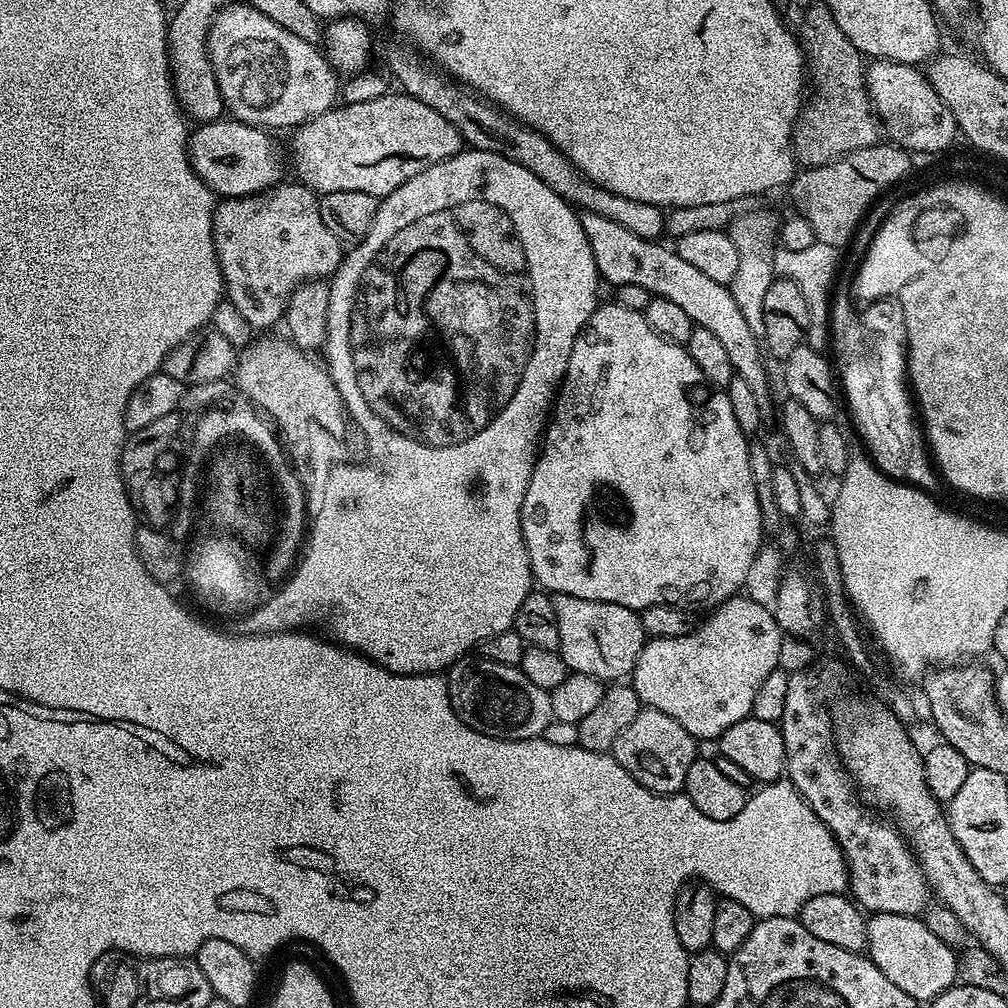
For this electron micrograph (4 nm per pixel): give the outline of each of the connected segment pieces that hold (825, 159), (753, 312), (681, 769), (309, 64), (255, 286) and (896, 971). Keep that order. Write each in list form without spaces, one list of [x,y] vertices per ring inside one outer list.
[[[814,2],[803,9],[804,21],[798,27],[798,39],[806,57],[806,68],[810,73],[810,84],[816,87],[816,93],[811,93],[806,107],[801,111],[800,119],[792,129],[792,153],[801,169],[817,168],[823,164],[834,162],[854,150],[862,150],[866,146],[881,143],[882,125],[876,109],[872,107],[872,99],[868,97],[868,78],[866,75],[865,57],[842,34],[842,26],[834,22],[834,14],[828,9],[827,3]]]
[[[757,210],[741,217],[734,217],[726,231],[738,250],[738,274],[734,274],[730,289],[750,330],[757,337],[764,335],[764,303],[766,290],[770,290],[773,280],[777,279],[776,254],[778,233],[782,220],[772,212]]]
[[[641,707],[638,718],[622,730],[618,742],[614,742],[611,755],[642,786],[652,792],[676,794],[686,782],[686,770],[698,759],[698,741],[691,736],[670,714],[662,714],[662,710]]]
[[[247,2],[225,3],[209,26],[207,42],[209,60],[213,64],[213,72],[225,109],[242,123],[253,124],[265,130],[275,130],[274,128],[295,130],[306,121],[313,120],[318,114],[330,111],[337,103],[338,73],[329,64],[327,55],[317,45],[302,42],[298,34],[282,30],[278,22],[270,22],[266,14],[254,10]]]
[[[299,182],[291,183],[276,183],[256,195],[221,199],[212,214],[212,237],[224,275],[226,300],[237,308],[254,330],[279,325],[296,289],[294,282],[288,280],[288,270],[292,266],[290,254],[294,248],[300,248],[300,220],[308,220],[308,196],[312,189]]]
[[[873,912],[867,917],[867,922],[868,959],[882,970],[882,974],[886,974],[886,978],[890,978],[890,982],[894,982],[894,986],[906,990],[910,998],[931,1002],[957,983],[957,953],[949,944],[942,942],[934,930],[927,928],[920,916]]]

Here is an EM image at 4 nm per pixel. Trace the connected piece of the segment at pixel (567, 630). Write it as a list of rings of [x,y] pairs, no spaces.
[[[552,596],[558,618],[560,657],[573,673],[581,672],[601,682],[620,682],[631,677],[646,643],[641,613],[610,602],[594,602],[573,596]]]

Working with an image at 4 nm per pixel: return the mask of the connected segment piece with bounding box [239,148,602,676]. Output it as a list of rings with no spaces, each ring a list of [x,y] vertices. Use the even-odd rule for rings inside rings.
[[[477,148],[461,150],[456,155],[422,170],[422,174],[414,174],[414,178],[410,178],[410,182],[402,182],[402,186],[398,186],[398,190],[383,197],[376,205],[374,222],[370,226],[370,230],[362,239],[347,249],[344,259],[340,261],[339,270],[335,276],[331,277],[328,284],[330,314],[326,318],[326,338],[322,349],[323,355],[328,355],[328,361],[326,361],[328,373],[332,376],[338,394],[342,394],[342,402],[348,408],[351,423],[360,427],[360,432],[364,435],[365,442],[368,443],[368,468],[346,466],[342,470],[327,473],[325,480],[328,481],[325,482],[324,493],[320,496],[320,509],[317,512],[315,509],[314,515],[311,517],[304,551],[300,559],[296,561],[292,575],[277,587],[280,589],[269,600],[262,601],[260,605],[257,603],[243,617],[245,620],[241,622],[239,631],[246,636],[257,636],[271,632],[291,632],[308,626],[304,624],[313,624],[316,628],[325,628],[329,632],[327,635],[335,643],[353,652],[358,652],[361,656],[367,656],[369,660],[373,660],[375,664],[380,664],[386,670],[397,672],[403,676],[427,676],[443,673],[451,668],[456,661],[465,659],[471,653],[468,652],[471,648],[479,649],[484,640],[494,638],[495,635],[511,629],[516,623],[518,606],[522,606],[522,602],[526,602],[529,592],[533,591],[534,588],[532,567],[520,525],[520,511],[522,510],[522,502],[526,498],[526,486],[532,477],[538,449],[541,447],[542,437],[550,419],[554,393],[559,389],[560,381],[564,378],[564,371],[570,362],[570,350],[574,350],[574,342],[578,338],[578,334],[584,329],[588,319],[596,313],[598,307],[596,287],[601,286],[601,284],[601,275],[597,271],[594,254],[590,250],[590,242],[586,242],[586,234],[580,225],[577,209],[567,204],[558,194],[554,194],[554,190],[550,190],[550,186],[546,186],[546,182],[534,178],[534,174],[530,174],[530,170],[518,166],[518,162],[510,162],[510,158],[502,158],[502,154],[490,154]]]

